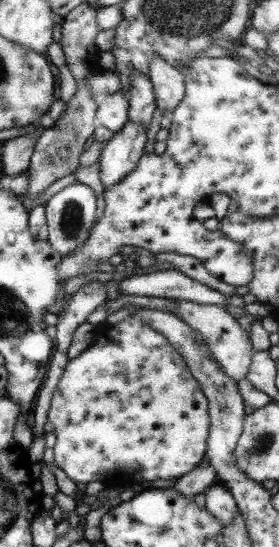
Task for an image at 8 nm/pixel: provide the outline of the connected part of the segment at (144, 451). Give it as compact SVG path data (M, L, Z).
M129 315L109 328L96 331L106 339L102 347L88 347L70 359L60 375L47 413L55 438L49 460L75 485L97 481L118 486L179 478L198 466L205 453L208 402L178 351L149 325Z

